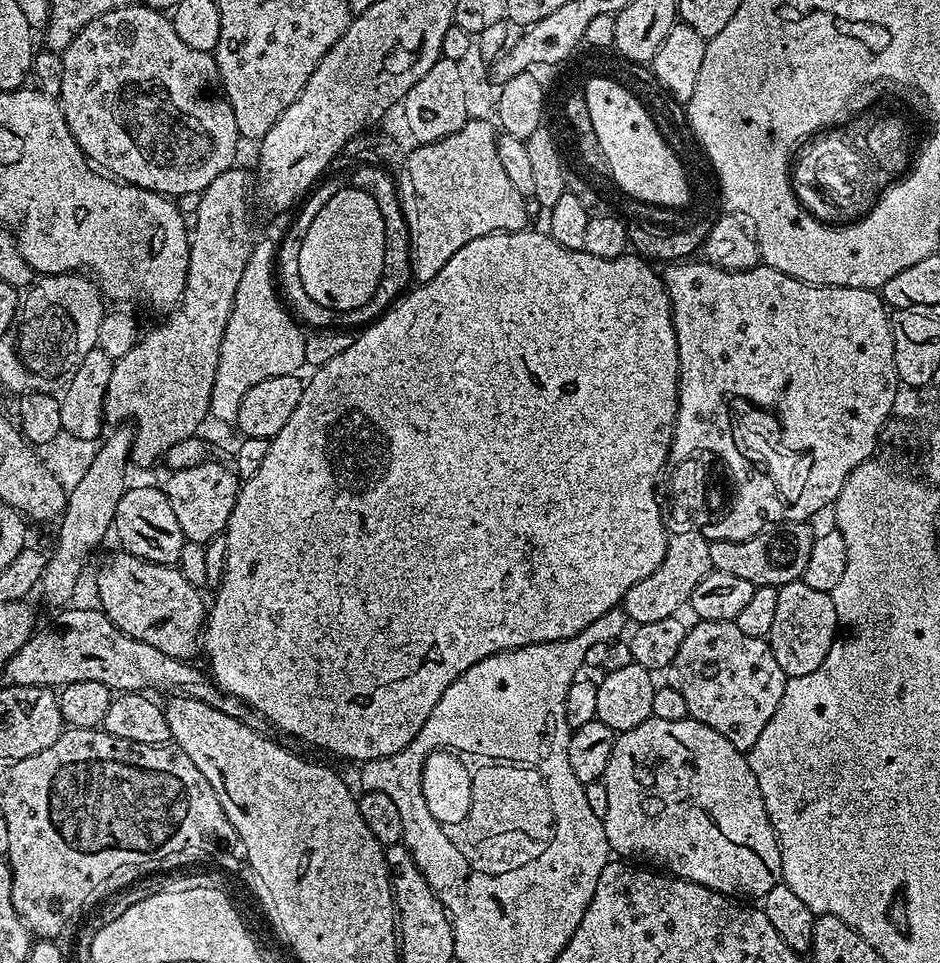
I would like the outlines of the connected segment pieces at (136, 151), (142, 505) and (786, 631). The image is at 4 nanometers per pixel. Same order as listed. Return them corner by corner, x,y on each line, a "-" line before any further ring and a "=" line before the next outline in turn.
130,2
124,8
110,10
90,21
68,43
68,47
62,53
62,59
61,90
58,95
60,107
64,109
68,129
71,130
72,137
76,139
76,145
97,169
111,174
117,181
125,184
140,184
143,182
161,194
173,194
172,192
178,191
184,176
188,179
190,187
200,190
207,185
216,173
229,171
231,164
228,163
234,159
238,150
228,148
228,144
224,144
224,116
220,116
220,112
216,112
216,124
208,124
208,112
212,112
212,108
208,108
208,104
216,104
216,100
212,100
212,94
218,90
218,73
215,59
209,53
186,46
186,42
182,42
182,38
178,38
178,34
174,34
172,21
163,11
147,8
142,2
=
163,487
132,488
122,494
116,510
114,536
120,539
119,547
130,556
137,556
155,564
175,565
186,543
177,515
168,501
=
803,579
781,586
778,590
774,626
766,639
771,644
774,658
778,658
778,666
782,666
785,677
801,676
810,674
810,670
818,670
837,635
836,611
829,593
814,590
814,586
806,586

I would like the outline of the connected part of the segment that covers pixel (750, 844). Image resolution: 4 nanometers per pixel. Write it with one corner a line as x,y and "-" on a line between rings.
653,718
642,722
638,726
634,726
634,730
626,730
617,735
616,744
610,754
610,762
606,766
602,779
606,786
607,799
606,814
602,819
609,849
615,855
616,852
620,855
617,857
635,858
637,861
647,862
665,873
679,876
680,879
689,880
695,884
701,884
729,898
748,898
744,896
762,898
770,890
774,890
776,884
781,883
782,854
776,841
776,832
772,829
772,823
766,814
766,806
762,802
758,782
748,765
747,755
741,749
735,748
726,738
722,738
722,734
718,734
718,730
710,730
710,726
691,718
678,722
666,722

